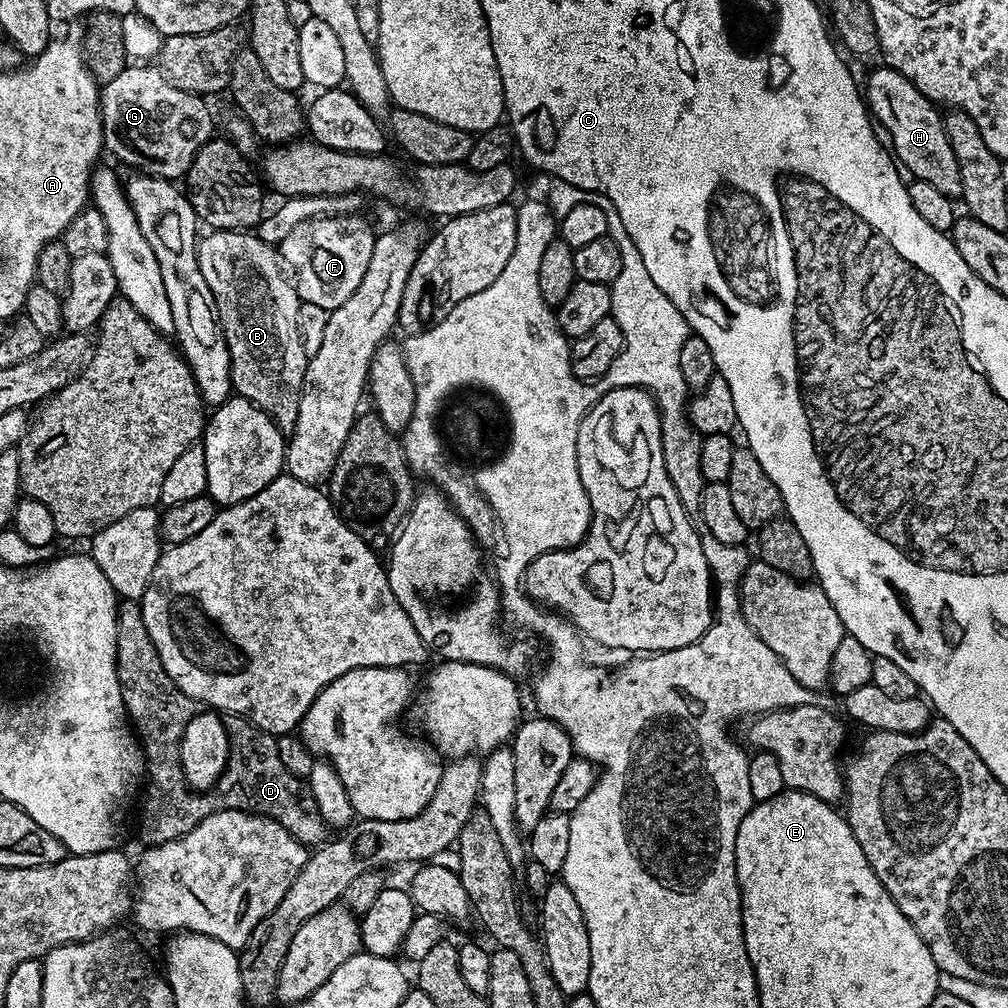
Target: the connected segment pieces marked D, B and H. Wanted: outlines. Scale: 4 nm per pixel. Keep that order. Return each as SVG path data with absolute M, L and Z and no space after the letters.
M121 603L118 608L116 618L116 673L118 674L118 682L122 690L122 698L124 699L124 709L128 711L129 721L144 749L144 759L146 761L146 792L148 788L148 797L144 800L144 809L140 812L140 840L141 845L151 846L153 844L165 844L171 840L176 840L180 836L184 836L190 830L194 830L194 826L198 826L198 822L202 822L202 818L206 818L211 812L221 812L222 810L238 810L239 812L253 812L256 816L265 816L274 822L278 822L278 826L282 826L282 830L286 830L297 840L298 843L305 846L319 846L329 839L330 828L324 823L322 814L318 810L318 806L314 802L312 792L309 790L307 783L301 777L290 774L290 770L286 770L286 766L282 766L282 758L278 758L278 746L276 745L277 737L270 732L264 732L257 724L252 724L243 716L236 716L232 712L219 713L222 726L225 727L226 734L229 738L228 760L225 762L225 768L221 772L221 776L217 778L217 782L212 788L203 794L197 794L195 791L186 790L186 783L183 776L183 766L179 758L180 736L183 734L184 726L190 722L198 711L198 705L194 698L190 698L186 694L182 694L182 690L178 690L178 686L174 686L174 682L166 674L166 670L162 666L162 658L158 658L158 650L154 650L154 642L150 642L150 634L146 634L146 626L142 622L142 614L140 613L139 603L132 604Z
M212 230L207 234L209 236L205 240L203 237L199 241L196 257L202 270L202 278L206 278L210 294L214 294L220 329L224 331L226 346L230 350L232 386L235 395L253 400L280 427L281 432L291 433L293 426L298 422L300 391L304 385L304 375L310 359L304 353L300 341L298 310L302 301L296 293L296 285L286 275L278 259L277 249L273 245L271 248L266 241L252 236L256 234L251 231Z
M887 66L879 67L868 76L866 104L875 123L881 129L884 127L888 131L888 136L892 139L891 151L895 159L905 169L908 167L915 179L930 182L930 186L942 190L942 194L947 196L963 197L962 174L958 170L958 158L954 158L954 150L946 136L944 121L937 105L926 99L915 88L912 81L907 80L900 72L895 72L893 68Z

